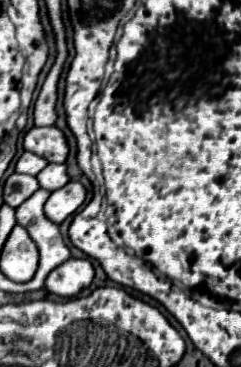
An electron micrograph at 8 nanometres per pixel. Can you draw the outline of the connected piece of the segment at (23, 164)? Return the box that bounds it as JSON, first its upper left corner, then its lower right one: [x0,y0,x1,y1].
[16,152,48,176]

